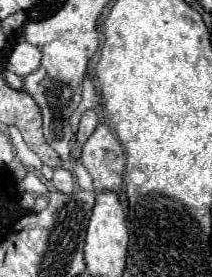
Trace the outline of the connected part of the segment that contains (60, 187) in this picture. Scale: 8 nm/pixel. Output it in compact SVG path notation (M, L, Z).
M54 168L52 184L56 186L56 190L58 190L58 192L70 194L70 192L74 190L74 176L72 176L66 168Z

